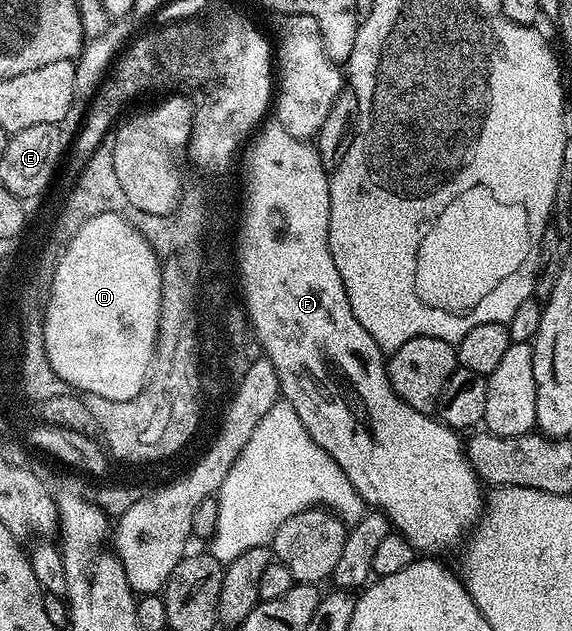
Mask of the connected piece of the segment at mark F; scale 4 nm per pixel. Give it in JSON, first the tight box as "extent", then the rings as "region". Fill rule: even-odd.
{"extent":[237,121,485,557],"region":[[[271,121],[268,127],[267,125],[268,123],[254,136],[253,142],[255,141],[255,144],[252,145],[251,152],[247,155],[247,177],[245,177],[245,183],[249,187],[249,205],[247,207],[249,226],[243,231],[241,271],[238,273],[237,279],[243,282],[243,299],[247,302],[245,312],[250,330],[253,332],[254,338],[259,340],[262,354],[278,371],[282,398],[289,405],[293,405],[293,409],[297,413],[297,417],[301,417],[309,437],[313,437],[313,441],[317,441],[317,445],[321,445],[321,449],[325,449],[325,453],[329,453],[329,457],[333,457],[333,461],[337,461],[337,465],[343,470],[345,477],[349,477],[353,489],[357,489],[364,504],[368,508],[382,511],[387,516],[388,524],[398,534],[406,537],[415,546],[416,552],[426,553],[431,557],[442,556],[442,551],[451,551],[459,542],[462,544],[468,532],[478,524],[485,510],[484,484],[481,482],[478,472],[467,459],[467,448],[460,432],[446,427],[434,414],[426,415],[413,409],[413,405],[409,405],[397,395],[389,381],[385,352],[377,345],[377,341],[373,341],[373,337],[369,337],[369,332],[362,327],[361,321],[357,321],[357,317],[353,317],[353,305],[349,305],[349,293],[345,293],[341,273],[337,273],[337,265],[333,265],[333,253],[327,247],[331,180],[329,172],[323,168],[318,150],[310,142],[293,137],[293,133],[286,131],[278,121]],[[451,490],[459,491],[459,511],[451,512],[451,503],[447,500],[447,491]]]}

